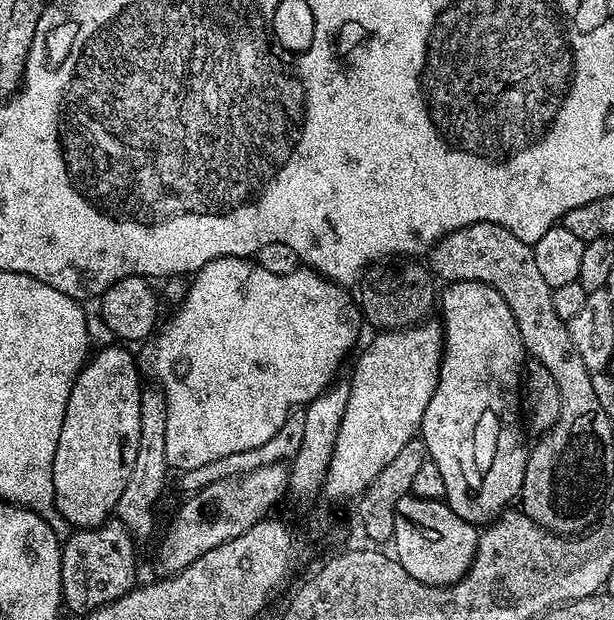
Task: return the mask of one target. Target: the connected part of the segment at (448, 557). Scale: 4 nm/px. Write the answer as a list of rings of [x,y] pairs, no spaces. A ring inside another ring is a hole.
[[[409,496],[398,500],[394,512],[394,532],[392,533],[391,545],[396,546],[394,557],[396,561],[414,576],[414,580],[425,582],[431,586],[451,586],[465,574],[476,555],[476,545],[480,539],[477,527],[471,522],[462,520],[462,516],[455,514],[447,502],[434,498],[418,498]]]

